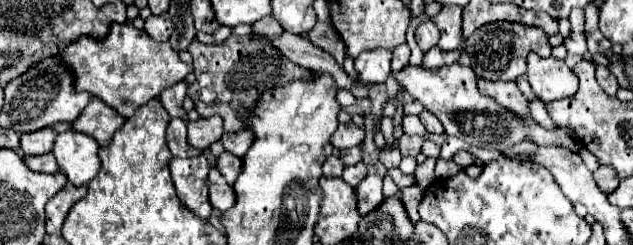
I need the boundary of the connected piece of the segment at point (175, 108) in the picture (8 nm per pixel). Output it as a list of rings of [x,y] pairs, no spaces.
[[[182,80],[182,82],[166,88],[166,92],[160,94],[160,102],[168,110],[170,116],[180,116],[186,120],[186,112],[182,110],[182,100],[186,98],[186,88],[188,88],[188,82]]]

